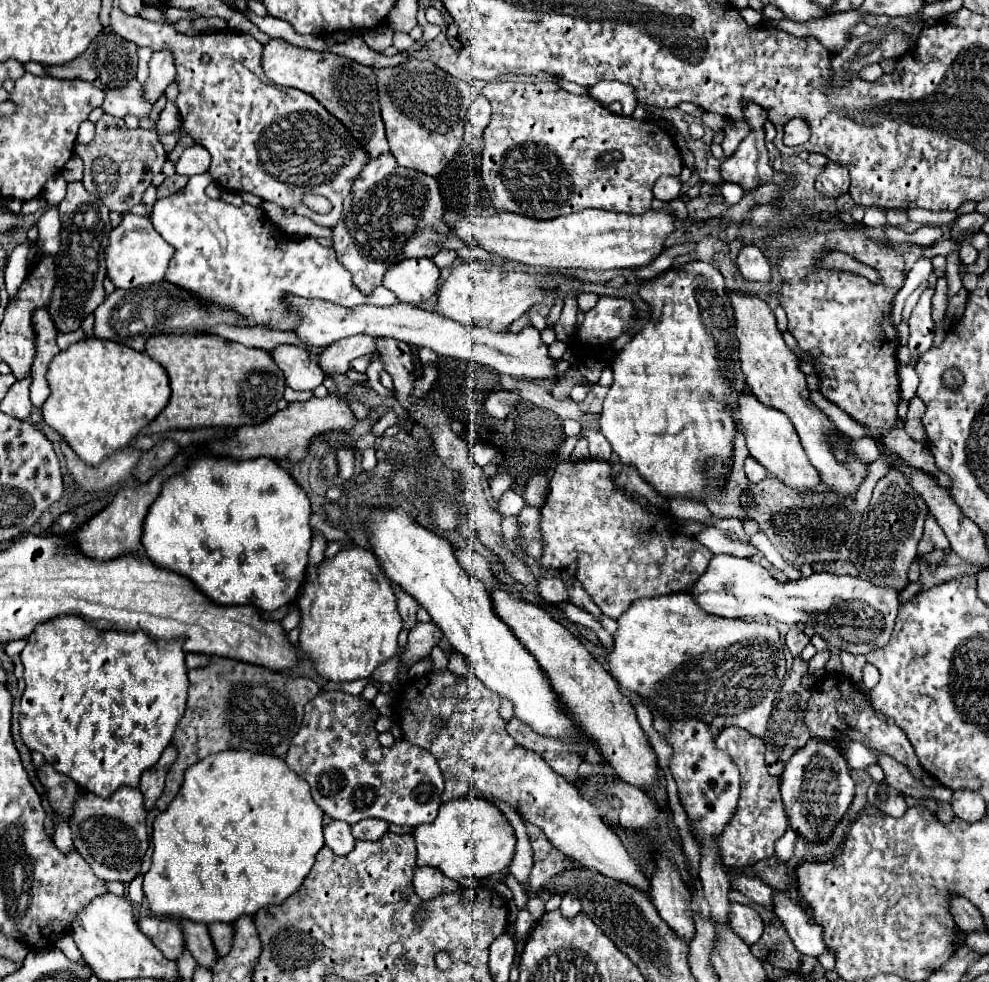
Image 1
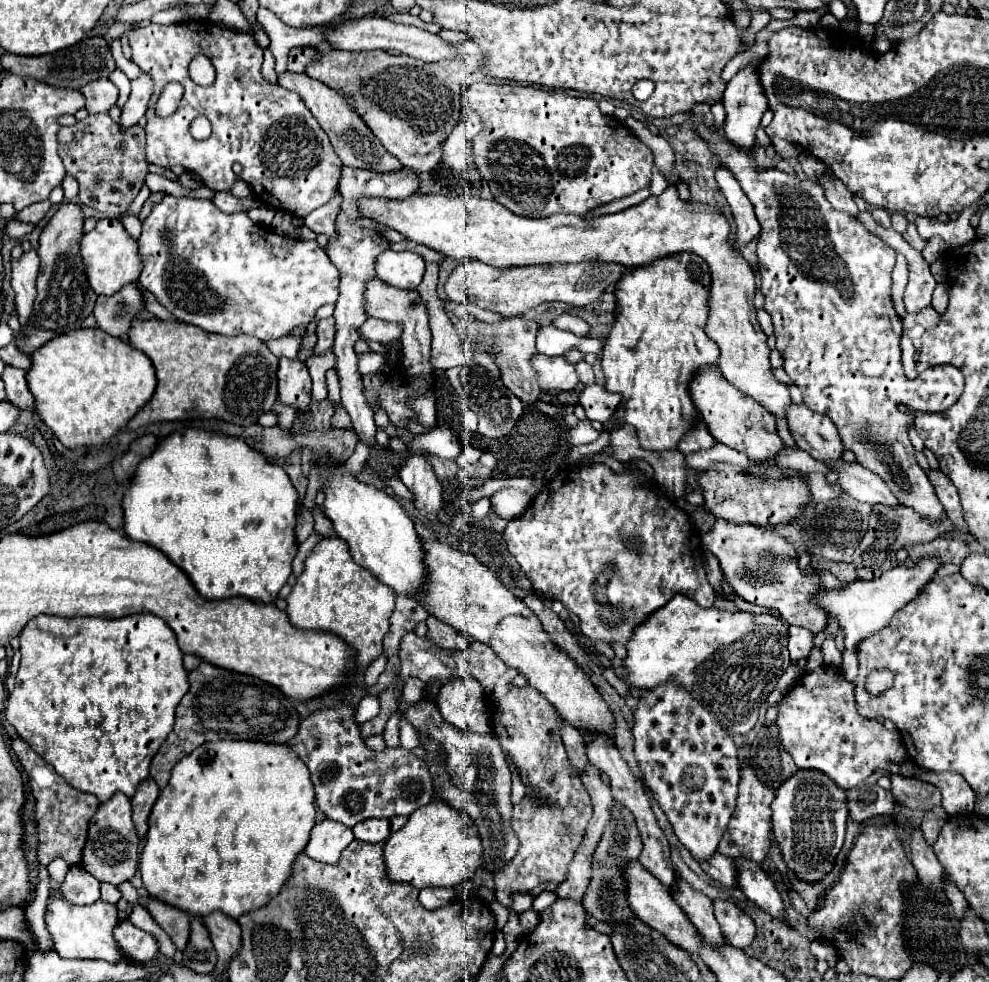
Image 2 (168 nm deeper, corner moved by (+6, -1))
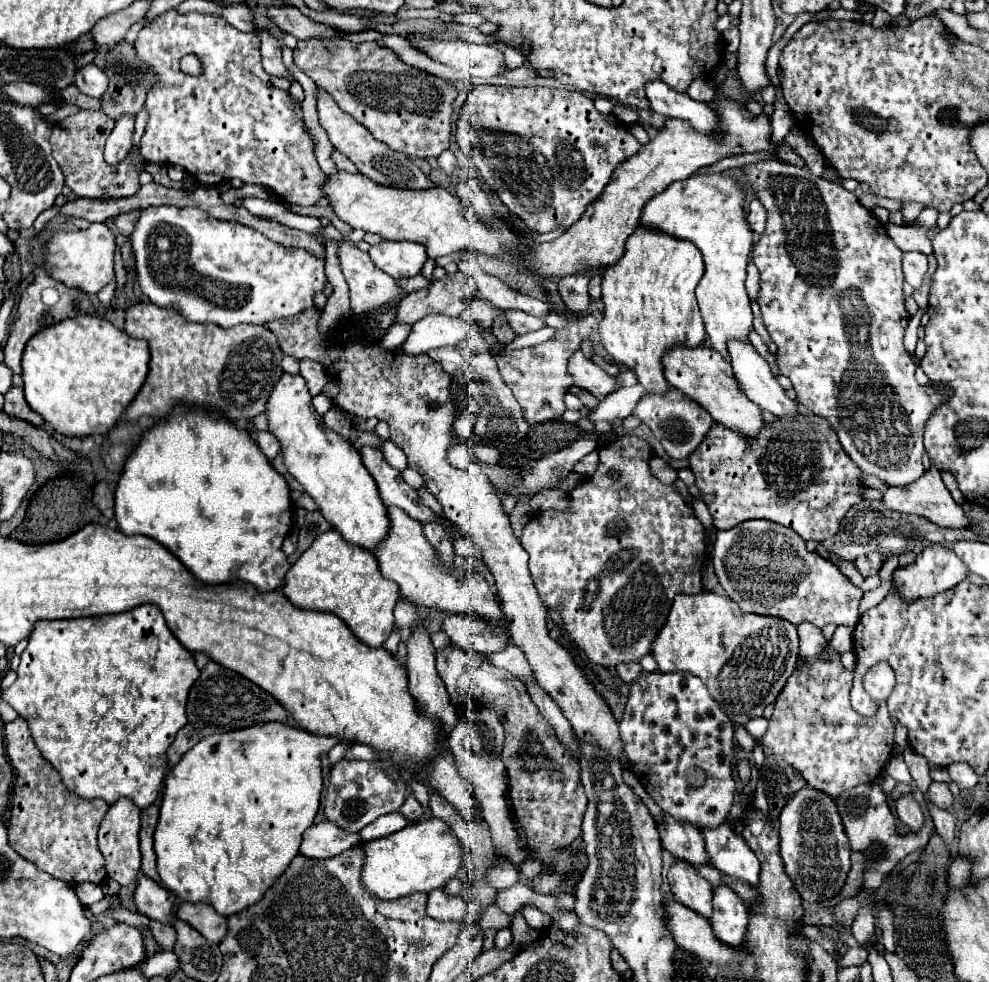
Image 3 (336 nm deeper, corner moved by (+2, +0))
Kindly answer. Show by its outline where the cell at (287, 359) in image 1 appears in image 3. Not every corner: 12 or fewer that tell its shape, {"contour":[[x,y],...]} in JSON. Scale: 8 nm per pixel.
{"contour":[[284,373],[264,413],[288,473],[348,543],[372,551],[386,505],[360,453]]}

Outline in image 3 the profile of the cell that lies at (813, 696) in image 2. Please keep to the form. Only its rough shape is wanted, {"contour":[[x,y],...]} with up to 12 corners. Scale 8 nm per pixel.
{"contour":[[838,653],[804,657],[762,739],[812,789],[838,797],[886,767],[894,723],[850,705]]}

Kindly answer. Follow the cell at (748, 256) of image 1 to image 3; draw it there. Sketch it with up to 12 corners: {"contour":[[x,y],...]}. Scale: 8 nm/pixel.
{"contour":[[758,199],[748,205],[748,223],[756,233],[764,231],[766,209]]}

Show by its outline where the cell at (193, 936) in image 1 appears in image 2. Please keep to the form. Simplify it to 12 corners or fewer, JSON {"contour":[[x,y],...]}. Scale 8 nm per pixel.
{"contour":[[148,900],[152,918],[184,950],[190,942],[190,916],[174,906]]}

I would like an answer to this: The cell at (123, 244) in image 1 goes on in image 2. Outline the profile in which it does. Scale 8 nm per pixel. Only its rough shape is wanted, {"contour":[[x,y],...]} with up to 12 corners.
{"contour":[[102,218],[82,238],[88,282],[112,296],[142,274],[140,244]]}

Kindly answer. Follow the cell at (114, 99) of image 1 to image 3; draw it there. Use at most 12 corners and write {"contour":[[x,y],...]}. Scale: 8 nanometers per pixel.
{"contour":[[94,63],[76,71],[74,85],[90,97],[102,97],[106,75]]}

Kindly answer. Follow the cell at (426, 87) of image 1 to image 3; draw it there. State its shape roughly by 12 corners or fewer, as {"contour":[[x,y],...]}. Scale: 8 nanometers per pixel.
{"contour":[[298,41],[294,63],[408,157],[450,143],[458,91],[388,47]]}

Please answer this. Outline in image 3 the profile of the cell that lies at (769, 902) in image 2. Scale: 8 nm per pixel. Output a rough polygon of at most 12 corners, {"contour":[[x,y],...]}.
{"contour":[[730,821],[700,829],[710,867],[758,885],[760,861]]}

